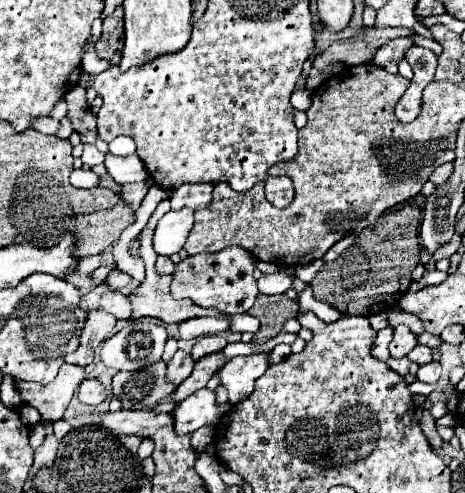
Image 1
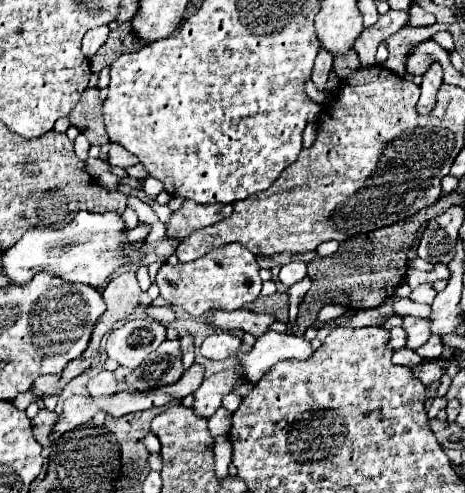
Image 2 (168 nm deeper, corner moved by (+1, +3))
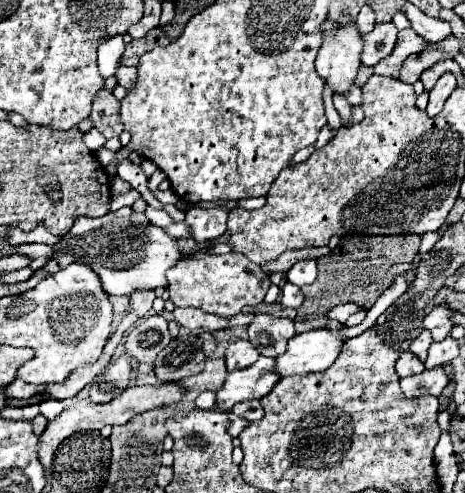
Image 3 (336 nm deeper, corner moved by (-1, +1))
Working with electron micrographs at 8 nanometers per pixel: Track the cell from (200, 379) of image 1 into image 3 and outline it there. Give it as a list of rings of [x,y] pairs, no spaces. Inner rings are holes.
[[[170,382],[170,384],[158,386],[158,388],[156,386],[132,386],[132,388],[126,388],[120,396],[116,396],[108,404],[94,404],[92,400],[74,400],[70,406],[64,408],[64,412],[60,416],[56,416],[54,420],[50,420],[48,426],[46,426],[46,430],[42,432],[40,442],[38,442],[38,460],[40,460],[40,464],[44,468],[50,468],[56,448],[70,434],[80,432],[80,430],[100,430],[106,424],[110,424],[110,426],[126,424],[130,418],[134,418],[134,414],[146,412],[150,408],[158,408],[158,406],[164,406],[164,404],[174,404],[182,396],[184,396],[184,388],[180,388],[180,386],[176,386],[176,384]]]

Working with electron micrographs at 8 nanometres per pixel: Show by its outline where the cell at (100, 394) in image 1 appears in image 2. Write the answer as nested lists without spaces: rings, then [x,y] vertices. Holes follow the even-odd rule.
[[[98,372],[90,378],[90,382],[86,384],[86,390],[92,398],[100,398],[100,396],[112,396],[116,394],[116,378],[112,372]]]

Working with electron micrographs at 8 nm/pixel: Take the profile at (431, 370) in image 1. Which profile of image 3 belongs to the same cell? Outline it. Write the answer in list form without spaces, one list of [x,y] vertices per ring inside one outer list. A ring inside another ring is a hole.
[[[442,368],[438,370],[424,370],[420,374],[412,374],[408,378],[400,378],[400,388],[406,398],[420,398],[420,396],[440,396],[448,384],[448,376]]]

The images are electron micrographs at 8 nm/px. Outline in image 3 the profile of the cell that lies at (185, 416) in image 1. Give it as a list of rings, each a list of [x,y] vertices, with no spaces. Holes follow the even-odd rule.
[[[260,356],[254,366],[246,370],[228,372],[224,386],[216,392],[216,406],[230,410],[234,404],[254,398],[264,398],[278,384],[280,374],[276,372],[276,360]]]

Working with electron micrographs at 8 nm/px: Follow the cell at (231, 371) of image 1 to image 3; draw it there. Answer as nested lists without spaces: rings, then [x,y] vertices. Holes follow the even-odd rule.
[[[326,328],[296,334],[290,340],[286,354],[276,358],[278,372],[282,376],[292,376],[328,370],[340,356],[346,340],[348,336],[342,334],[340,330],[330,332]]]

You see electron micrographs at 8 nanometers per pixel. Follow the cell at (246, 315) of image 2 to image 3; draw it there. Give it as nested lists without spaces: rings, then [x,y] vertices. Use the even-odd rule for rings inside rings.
[[[256,314],[250,328],[250,342],[262,356],[276,358],[286,352],[286,344],[296,336],[294,322],[288,318],[274,318],[268,314]]]

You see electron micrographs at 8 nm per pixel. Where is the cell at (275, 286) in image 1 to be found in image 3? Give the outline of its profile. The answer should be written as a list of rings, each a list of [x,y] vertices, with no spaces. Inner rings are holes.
[[[300,260],[288,270],[288,282],[296,286],[306,286],[316,280],[316,260]]]

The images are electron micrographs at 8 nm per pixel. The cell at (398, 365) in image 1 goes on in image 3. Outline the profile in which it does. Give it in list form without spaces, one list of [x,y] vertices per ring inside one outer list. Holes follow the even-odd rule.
[[[410,350],[402,352],[398,362],[396,362],[396,372],[400,376],[412,376],[412,374],[418,374],[424,370],[424,364],[420,362],[420,358],[416,354],[412,354]]]

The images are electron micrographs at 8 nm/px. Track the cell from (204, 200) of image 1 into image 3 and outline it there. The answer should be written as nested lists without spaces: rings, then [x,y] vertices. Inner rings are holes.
[[[190,208],[186,212],[186,224],[192,228],[192,238],[198,242],[214,240],[226,232],[228,210],[226,208]]]

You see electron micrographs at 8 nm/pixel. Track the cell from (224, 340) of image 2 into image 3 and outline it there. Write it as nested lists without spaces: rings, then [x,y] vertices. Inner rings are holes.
[[[236,340],[236,342],[230,342],[230,346],[226,348],[224,360],[228,370],[232,372],[232,370],[242,370],[252,366],[258,360],[258,356],[260,356],[258,350],[248,340]]]

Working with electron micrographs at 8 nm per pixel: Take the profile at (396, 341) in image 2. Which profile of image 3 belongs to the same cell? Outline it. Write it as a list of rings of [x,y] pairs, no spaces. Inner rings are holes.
[[[424,330],[412,344],[410,344],[410,352],[414,352],[414,354],[418,354],[420,356],[420,360],[424,362],[426,360],[426,354],[428,354],[428,348],[430,348],[430,344],[432,344],[432,334],[428,332],[428,330]]]

